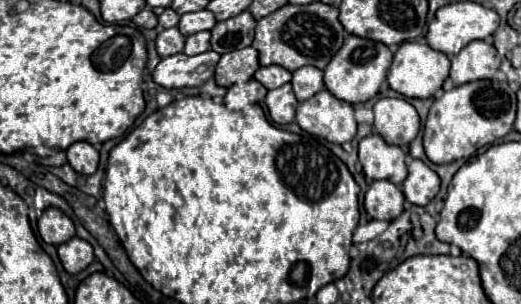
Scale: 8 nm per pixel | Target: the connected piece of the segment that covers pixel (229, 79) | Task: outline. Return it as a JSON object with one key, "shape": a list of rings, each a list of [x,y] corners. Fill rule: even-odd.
{"shape":[[[243,48],[233,50],[221,56],[217,68],[215,68],[215,82],[217,86],[229,88],[235,82],[247,82],[253,78],[255,70],[259,68],[257,50],[255,48]]]}

